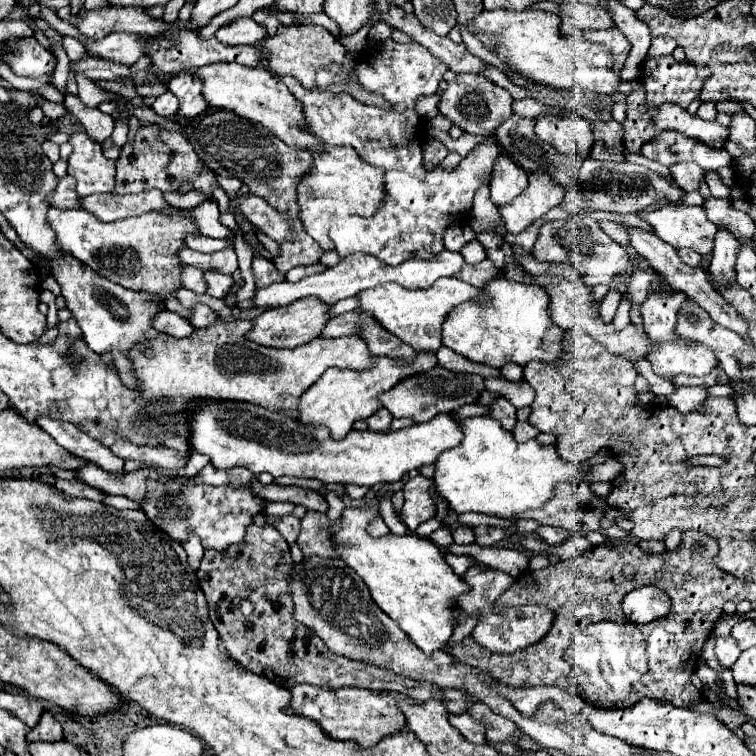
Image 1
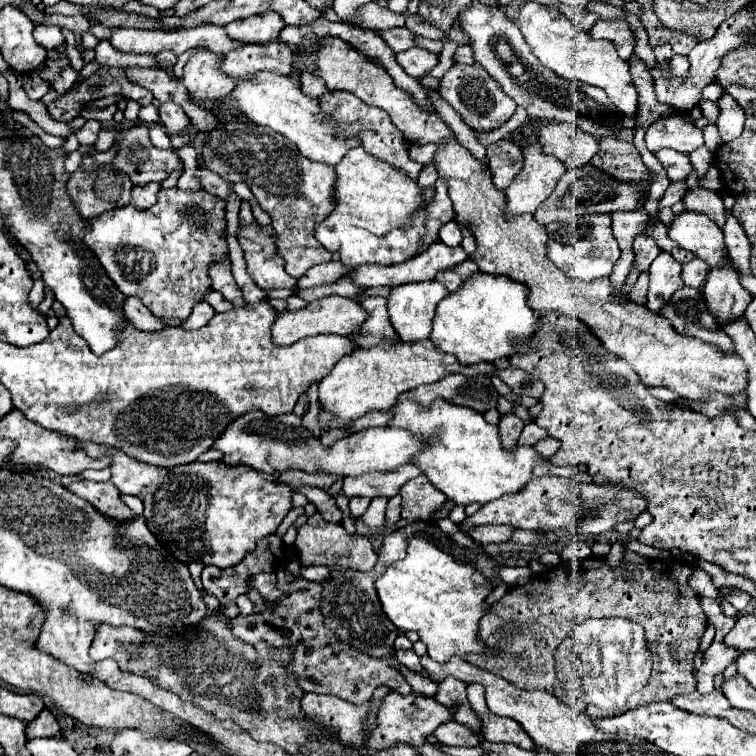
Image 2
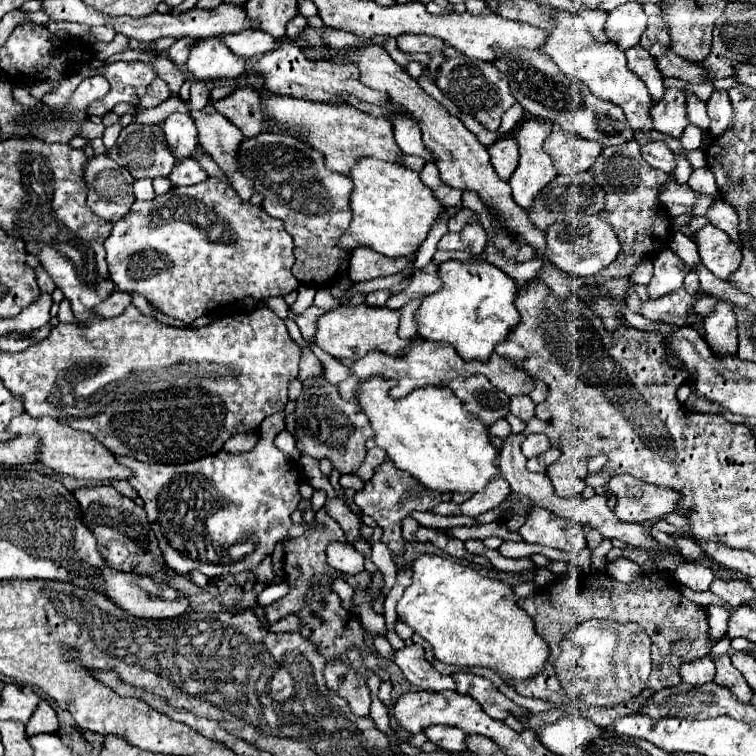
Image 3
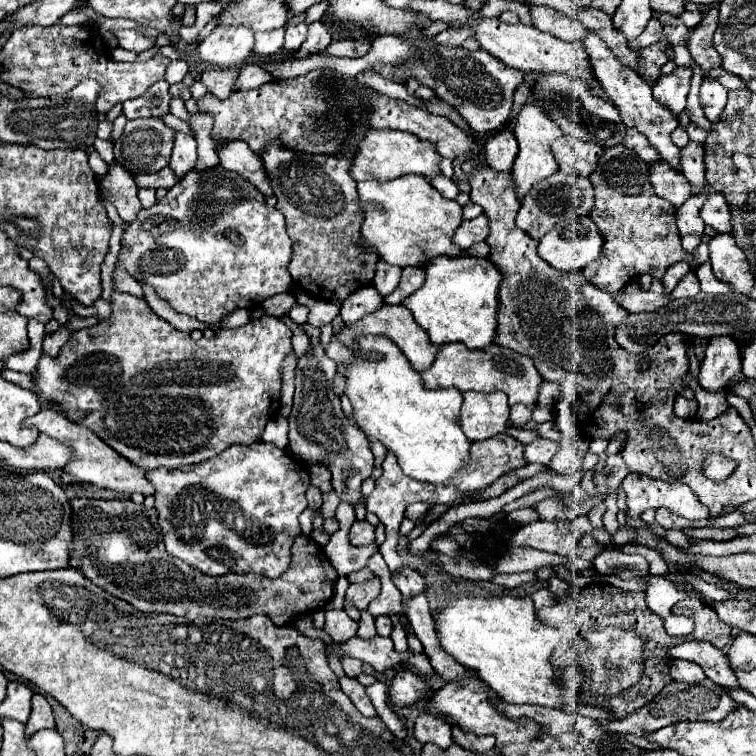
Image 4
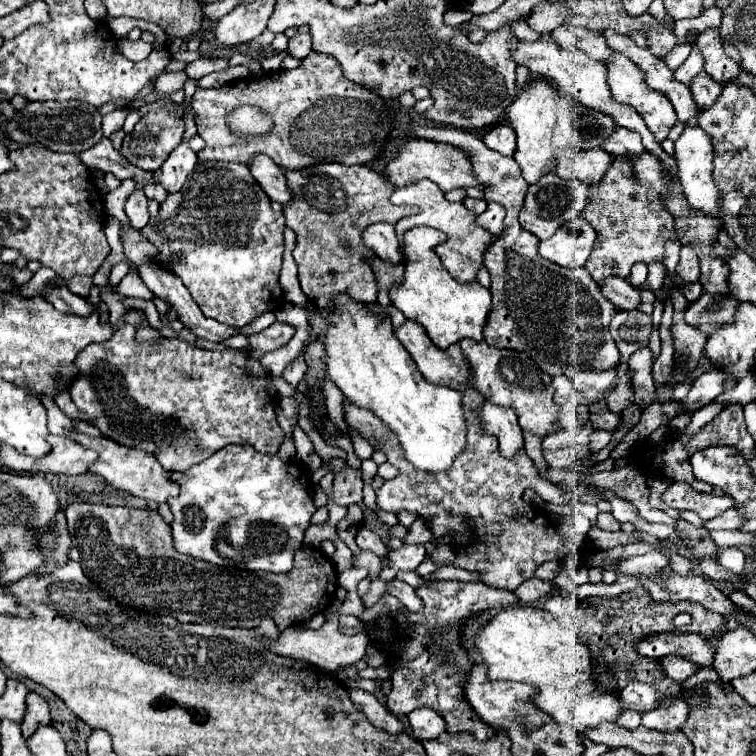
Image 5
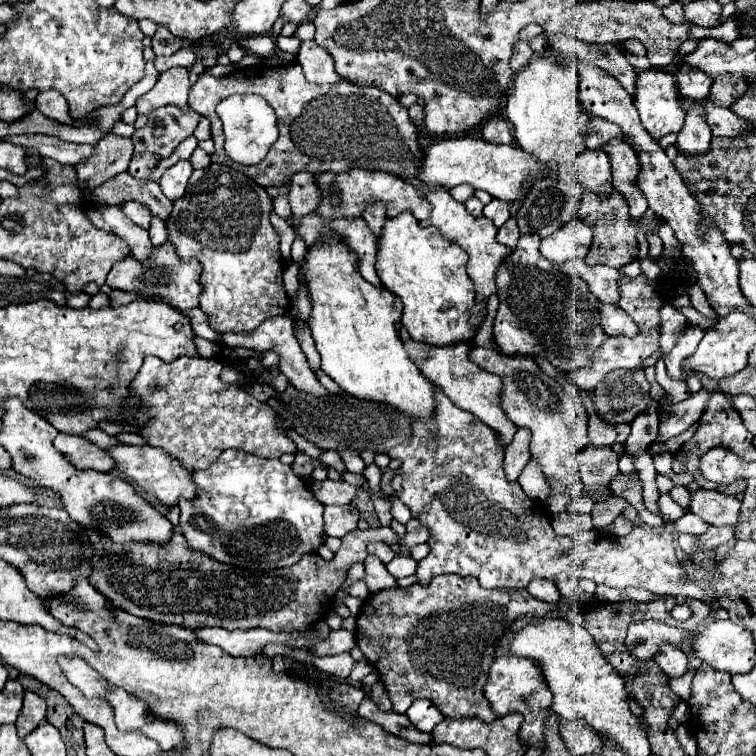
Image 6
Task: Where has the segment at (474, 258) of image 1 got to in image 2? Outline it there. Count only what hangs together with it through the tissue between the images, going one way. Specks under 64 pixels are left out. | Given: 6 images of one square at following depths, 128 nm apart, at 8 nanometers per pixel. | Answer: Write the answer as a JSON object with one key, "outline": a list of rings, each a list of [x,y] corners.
{"outline":[[[464,224],[459,225],[462,227],[462,234],[464,234],[464,240],[462,240],[462,248],[468,252],[468,258],[474,258],[474,254],[476,254],[476,240],[472,235],[472,232],[466,228],[467,226],[464,226]]]}

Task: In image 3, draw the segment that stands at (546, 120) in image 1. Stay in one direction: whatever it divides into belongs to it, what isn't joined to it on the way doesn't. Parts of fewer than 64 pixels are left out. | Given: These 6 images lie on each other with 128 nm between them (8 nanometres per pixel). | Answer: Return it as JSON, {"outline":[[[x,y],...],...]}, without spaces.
{"outline":[[[554,128],[544,140],[544,152],[552,156],[560,174],[576,174],[588,170],[594,164],[596,156],[600,156],[600,150],[600,144],[564,132],[562,128]]]}

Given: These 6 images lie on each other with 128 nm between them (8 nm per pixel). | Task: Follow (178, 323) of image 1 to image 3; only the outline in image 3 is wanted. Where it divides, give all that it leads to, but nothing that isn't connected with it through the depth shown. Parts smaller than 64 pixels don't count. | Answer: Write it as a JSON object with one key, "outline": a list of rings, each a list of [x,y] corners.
{"outline":[[[116,290],[116,292],[108,298],[108,304],[104,304],[104,308],[100,308],[100,316],[102,316],[102,318],[120,316],[130,304],[132,304],[132,296],[126,294],[126,292]]]}

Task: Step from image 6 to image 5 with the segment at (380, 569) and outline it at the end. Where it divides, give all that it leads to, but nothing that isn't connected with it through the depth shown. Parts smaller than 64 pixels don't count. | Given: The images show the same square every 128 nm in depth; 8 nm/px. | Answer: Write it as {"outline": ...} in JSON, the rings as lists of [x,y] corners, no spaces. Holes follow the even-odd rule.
{"outline":[[[362,550],[360,554],[356,554],[356,556],[352,556],[352,558],[354,558],[354,564],[356,564],[356,566],[364,566],[364,568],[368,568],[370,578],[376,578],[376,576],[380,574],[382,564],[380,564],[380,557],[374,554],[374,552]],[[392,584],[392,590],[388,590],[388,592],[392,592],[410,612],[420,612],[424,606],[422,600],[416,596],[414,588],[408,584]]]}

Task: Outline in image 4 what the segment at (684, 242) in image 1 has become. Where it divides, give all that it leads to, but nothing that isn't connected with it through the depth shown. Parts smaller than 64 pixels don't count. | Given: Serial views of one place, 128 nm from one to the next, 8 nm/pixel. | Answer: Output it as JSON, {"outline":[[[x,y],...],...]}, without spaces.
{"outline":[[[714,234],[710,238],[710,264],[714,276],[722,282],[732,284],[740,294],[748,294],[754,284],[754,274],[750,272],[748,260],[740,254],[732,234]]]}

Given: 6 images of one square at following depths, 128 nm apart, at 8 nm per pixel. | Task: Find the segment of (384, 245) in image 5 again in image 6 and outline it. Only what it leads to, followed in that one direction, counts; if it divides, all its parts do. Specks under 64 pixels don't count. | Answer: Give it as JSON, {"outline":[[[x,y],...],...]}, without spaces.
{"outline":[[[372,204],[372,208],[368,208],[368,212],[364,214],[364,220],[368,224],[368,228],[372,230],[372,234],[376,238],[380,238],[382,228],[386,224],[386,216],[384,216],[384,208],[380,208],[380,204]]]}

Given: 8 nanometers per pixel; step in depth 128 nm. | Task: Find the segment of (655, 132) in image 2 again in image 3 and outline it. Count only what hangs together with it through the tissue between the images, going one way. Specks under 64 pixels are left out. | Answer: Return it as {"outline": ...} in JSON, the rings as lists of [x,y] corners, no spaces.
{"outline":[[[666,88],[662,100],[650,110],[654,130],[662,132],[664,136],[680,140],[684,134],[684,128],[690,124],[686,114],[686,96],[684,90]]]}

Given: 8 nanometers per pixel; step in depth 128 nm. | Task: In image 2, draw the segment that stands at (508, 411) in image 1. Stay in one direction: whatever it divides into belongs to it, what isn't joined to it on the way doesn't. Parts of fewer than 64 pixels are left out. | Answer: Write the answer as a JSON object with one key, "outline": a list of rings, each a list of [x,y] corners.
{"outline":[[[514,412],[502,414],[498,428],[500,428],[500,438],[504,440],[504,448],[512,448],[516,446],[516,440],[524,428],[524,420],[518,418]]]}

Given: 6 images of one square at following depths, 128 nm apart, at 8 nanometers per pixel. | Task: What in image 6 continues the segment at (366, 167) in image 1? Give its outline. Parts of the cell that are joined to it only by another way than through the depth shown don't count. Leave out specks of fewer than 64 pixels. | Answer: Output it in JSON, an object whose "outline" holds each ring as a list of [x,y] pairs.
{"outline":[[[436,188],[424,194],[424,200],[432,204],[432,212],[430,218],[422,220],[420,226],[436,226],[444,236],[448,236],[448,240],[460,244],[460,248],[466,250],[468,254],[468,262],[466,262],[466,272],[470,276],[470,280],[474,282],[474,290],[476,290],[476,298],[478,300],[486,300],[490,294],[496,294],[496,286],[494,286],[494,276],[498,270],[498,264],[502,262],[502,258],[510,252],[508,246],[496,242],[496,226],[492,222],[488,222],[484,216],[482,218],[474,218],[466,212],[466,206],[456,202],[448,190]]]}

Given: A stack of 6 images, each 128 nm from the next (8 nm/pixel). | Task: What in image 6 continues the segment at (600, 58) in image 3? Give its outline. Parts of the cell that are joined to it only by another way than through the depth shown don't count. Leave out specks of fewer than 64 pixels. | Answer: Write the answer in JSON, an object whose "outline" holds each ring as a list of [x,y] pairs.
{"outline":[[[656,68],[638,72],[632,102],[652,138],[660,140],[670,132],[680,132],[684,112],[680,112],[680,106],[676,104],[676,84],[672,84],[672,74]]]}

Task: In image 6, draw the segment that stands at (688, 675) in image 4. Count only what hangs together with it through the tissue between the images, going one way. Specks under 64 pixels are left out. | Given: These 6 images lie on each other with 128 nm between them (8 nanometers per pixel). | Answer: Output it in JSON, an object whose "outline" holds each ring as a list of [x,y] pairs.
{"outline":[[[660,648],[660,652],[654,656],[654,662],[662,668],[668,678],[680,678],[688,672],[688,656],[680,648]]]}

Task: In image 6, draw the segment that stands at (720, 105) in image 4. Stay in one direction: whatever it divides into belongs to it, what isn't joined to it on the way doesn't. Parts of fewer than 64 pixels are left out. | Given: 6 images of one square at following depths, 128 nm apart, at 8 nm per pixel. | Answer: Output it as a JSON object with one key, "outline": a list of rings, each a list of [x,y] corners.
{"outline":[[[680,66],[676,72],[676,78],[680,80],[680,92],[684,92],[684,96],[708,96],[710,94],[712,78],[704,72],[696,72],[696,70]]]}

